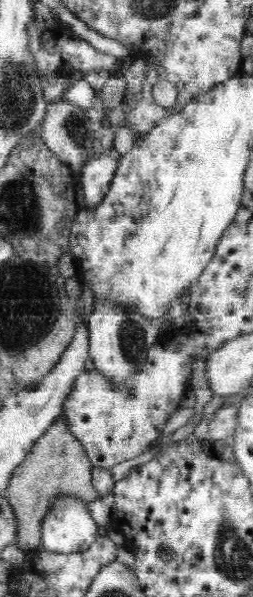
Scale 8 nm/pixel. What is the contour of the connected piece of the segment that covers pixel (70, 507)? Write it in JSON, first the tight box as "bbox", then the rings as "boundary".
{"bbox":[39,495,98,553],"boundary":[[[59,495],[51,503],[48,511],[45,511],[41,523],[39,523],[40,543],[49,551],[57,553],[77,553],[87,549],[98,536],[97,522],[90,512],[91,502],[83,501],[79,497],[71,495]]]}

